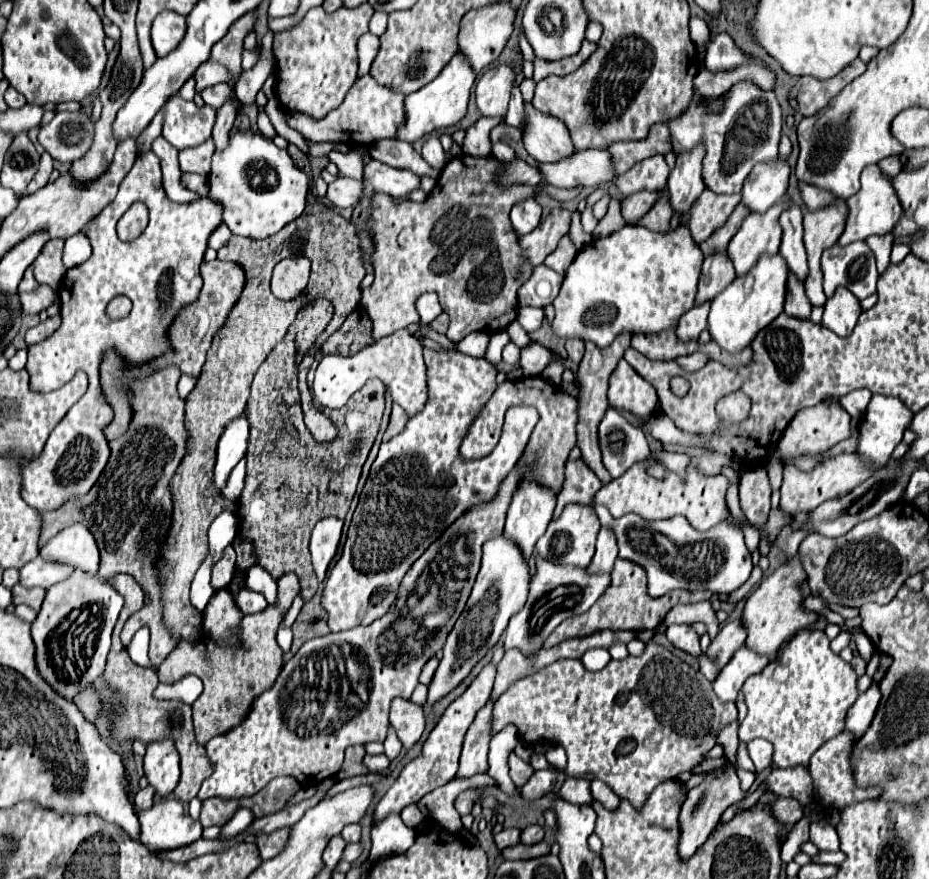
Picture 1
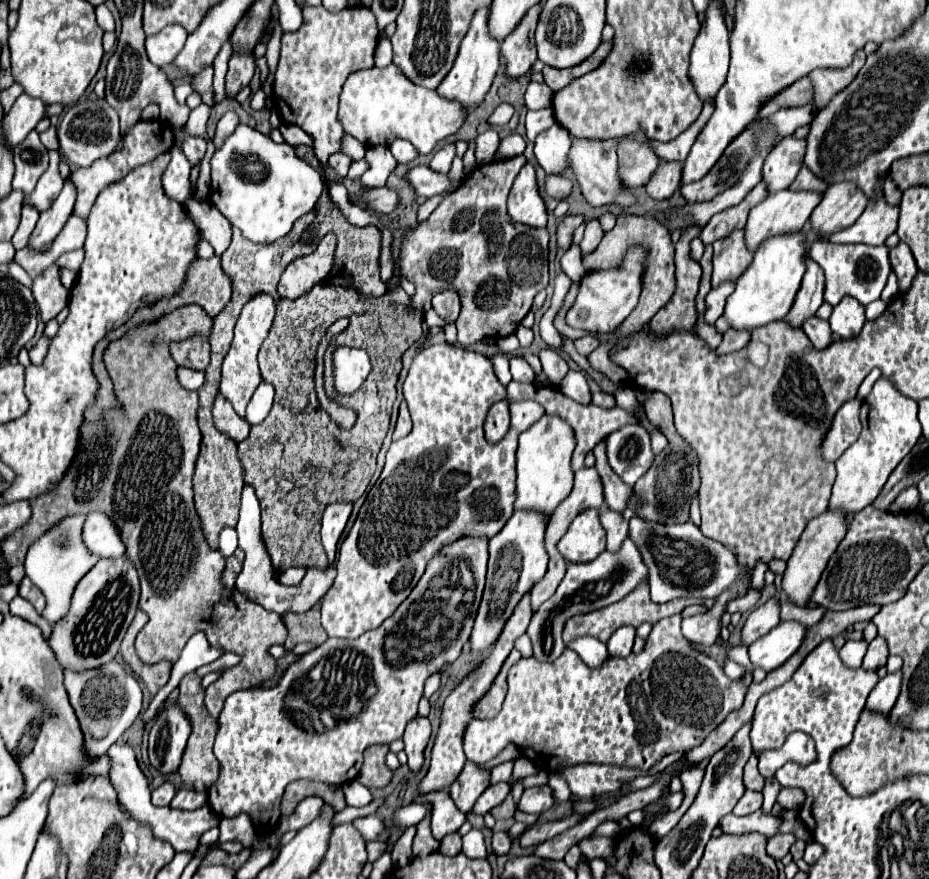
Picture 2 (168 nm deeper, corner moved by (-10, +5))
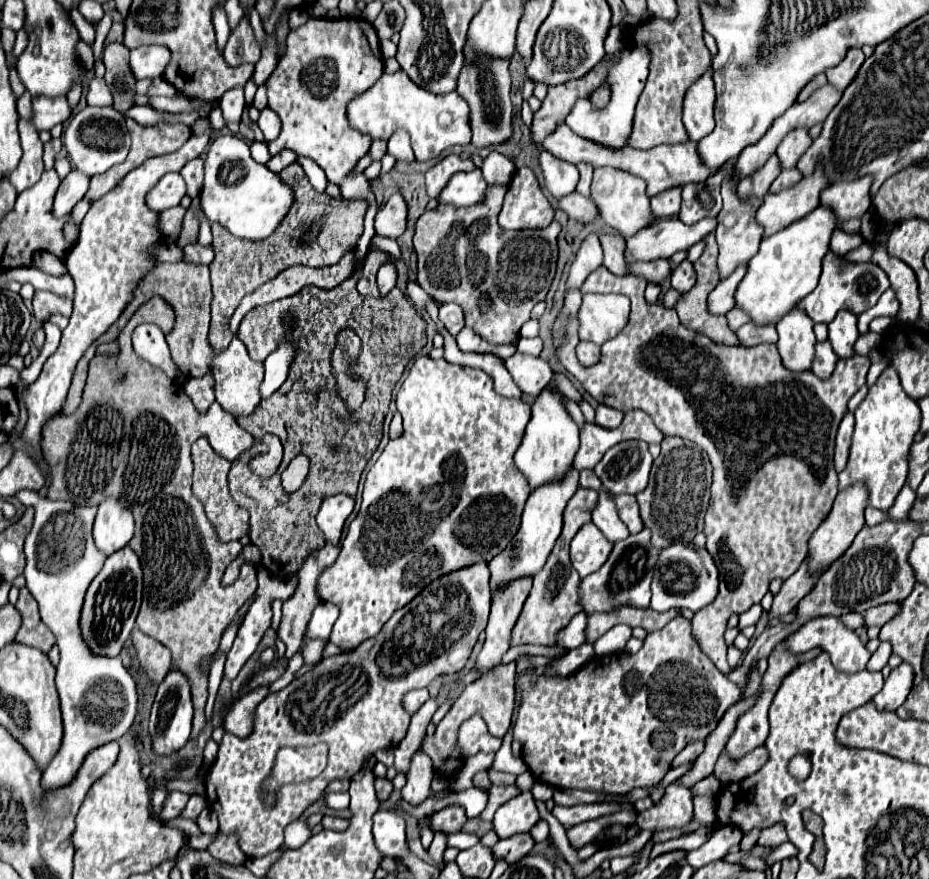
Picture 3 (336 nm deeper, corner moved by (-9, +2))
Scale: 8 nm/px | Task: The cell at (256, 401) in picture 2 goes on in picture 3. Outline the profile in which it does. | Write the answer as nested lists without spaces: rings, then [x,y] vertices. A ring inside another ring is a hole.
[[[284,343],[274,353],[270,353],[266,357],[266,361],[264,361],[266,373],[260,383],[260,397],[262,399],[268,399],[280,387],[282,379],[286,379],[292,355],[294,355],[294,347],[290,343]]]

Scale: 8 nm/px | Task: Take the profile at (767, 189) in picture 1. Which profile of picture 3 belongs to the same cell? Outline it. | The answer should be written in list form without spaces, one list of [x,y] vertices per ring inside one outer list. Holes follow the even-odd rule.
[[[796,129],[796,131],[790,131],[782,143],[778,145],[776,149],[776,155],[780,159],[780,165],[782,169],[794,169],[800,155],[804,155],[804,151],[810,147],[812,139],[808,137],[808,131],[806,129]]]

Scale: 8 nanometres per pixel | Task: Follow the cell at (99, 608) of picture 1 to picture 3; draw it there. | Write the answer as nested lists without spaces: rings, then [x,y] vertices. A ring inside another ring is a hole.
[[[124,547],[106,559],[102,571],[92,579],[84,597],[80,631],[84,643],[88,645],[88,649],[94,651],[94,655],[108,655],[108,657],[120,655],[134,627],[134,619],[140,609],[140,599],[142,599],[140,561],[130,547]]]

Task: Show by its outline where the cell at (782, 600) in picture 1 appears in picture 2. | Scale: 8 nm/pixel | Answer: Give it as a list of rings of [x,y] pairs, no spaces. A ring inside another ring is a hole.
[[[829,508],[827,512],[823,512],[821,516],[813,518],[805,532],[801,534],[801,540],[797,542],[789,562],[787,562],[787,570],[783,574],[783,590],[789,594],[789,598],[799,604],[799,606],[805,606],[809,596],[811,596],[811,590],[817,586],[817,580],[821,576],[821,572],[825,570],[829,558],[833,556],[833,552],[837,550],[841,538],[845,538],[847,534],[847,520],[845,520],[845,512],[841,510],[835,510],[835,508]]]

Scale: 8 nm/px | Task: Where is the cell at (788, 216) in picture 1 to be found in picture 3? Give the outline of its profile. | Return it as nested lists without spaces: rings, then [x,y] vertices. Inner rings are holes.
[[[794,307],[784,315],[784,319],[778,321],[778,351],[784,361],[784,365],[792,371],[804,371],[810,369],[810,363],[814,359],[814,323],[800,311],[800,307]]]

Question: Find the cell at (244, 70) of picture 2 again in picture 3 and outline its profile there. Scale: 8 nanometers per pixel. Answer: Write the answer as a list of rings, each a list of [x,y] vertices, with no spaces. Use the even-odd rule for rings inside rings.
[[[244,17],[240,25],[232,31],[226,49],[224,49],[224,61],[232,67],[238,67],[242,63],[256,63],[260,59],[260,47],[254,39],[250,21]]]

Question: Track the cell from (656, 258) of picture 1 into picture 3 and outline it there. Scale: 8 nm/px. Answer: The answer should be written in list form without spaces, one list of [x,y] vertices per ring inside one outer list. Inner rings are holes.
[[[590,295],[582,297],[578,311],[580,339],[602,345],[616,337],[630,317],[630,299],[626,295]]]

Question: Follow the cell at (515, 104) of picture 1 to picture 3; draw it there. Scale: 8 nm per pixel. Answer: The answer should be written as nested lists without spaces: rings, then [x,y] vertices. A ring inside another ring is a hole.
[[[540,149],[538,151],[540,169],[544,173],[546,189],[554,199],[560,199],[562,195],[568,195],[576,189],[578,183],[578,167],[572,163],[564,163],[562,159],[556,159],[552,153]]]

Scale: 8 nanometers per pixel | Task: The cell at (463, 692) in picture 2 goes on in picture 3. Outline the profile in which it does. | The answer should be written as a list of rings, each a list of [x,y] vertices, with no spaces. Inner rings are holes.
[[[522,577],[522,579],[512,581],[508,587],[504,587],[504,591],[500,591],[494,597],[490,621],[486,627],[486,641],[476,659],[476,671],[480,675],[500,665],[504,653],[510,649],[512,627],[516,625],[516,619],[530,593],[530,587],[532,587],[532,579]]]

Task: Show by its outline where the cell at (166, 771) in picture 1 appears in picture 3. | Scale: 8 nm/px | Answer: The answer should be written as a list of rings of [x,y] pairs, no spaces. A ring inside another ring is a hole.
[[[170,671],[168,677],[158,685],[156,701],[152,705],[150,715],[150,739],[152,739],[152,751],[156,755],[174,755],[178,753],[190,739],[192,731],[192,701],[190,701],[190,685],[188,679],[180,671]]]

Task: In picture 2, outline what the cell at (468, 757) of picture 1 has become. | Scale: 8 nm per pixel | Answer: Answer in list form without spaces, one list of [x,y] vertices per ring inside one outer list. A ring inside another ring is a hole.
[[[469,760],[459,778],[455,780],[455,784],[451,784],[449,796],[461,812],[469,814],[487,786],[489,786],[489,770],[481,770],[475,762]]]

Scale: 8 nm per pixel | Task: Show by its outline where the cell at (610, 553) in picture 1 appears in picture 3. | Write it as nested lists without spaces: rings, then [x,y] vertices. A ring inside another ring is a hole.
[[[600,491],[600,499],[596,503],[596,509],[592,511],[592,523],[604,533],[604,537],[612,543],[616,541],[622,541],[630,535],[628,527],[624,527],[624,523],[620,521],[618,517],[618,511],[616,511],[616,505],[614,501],[604,493]]]

